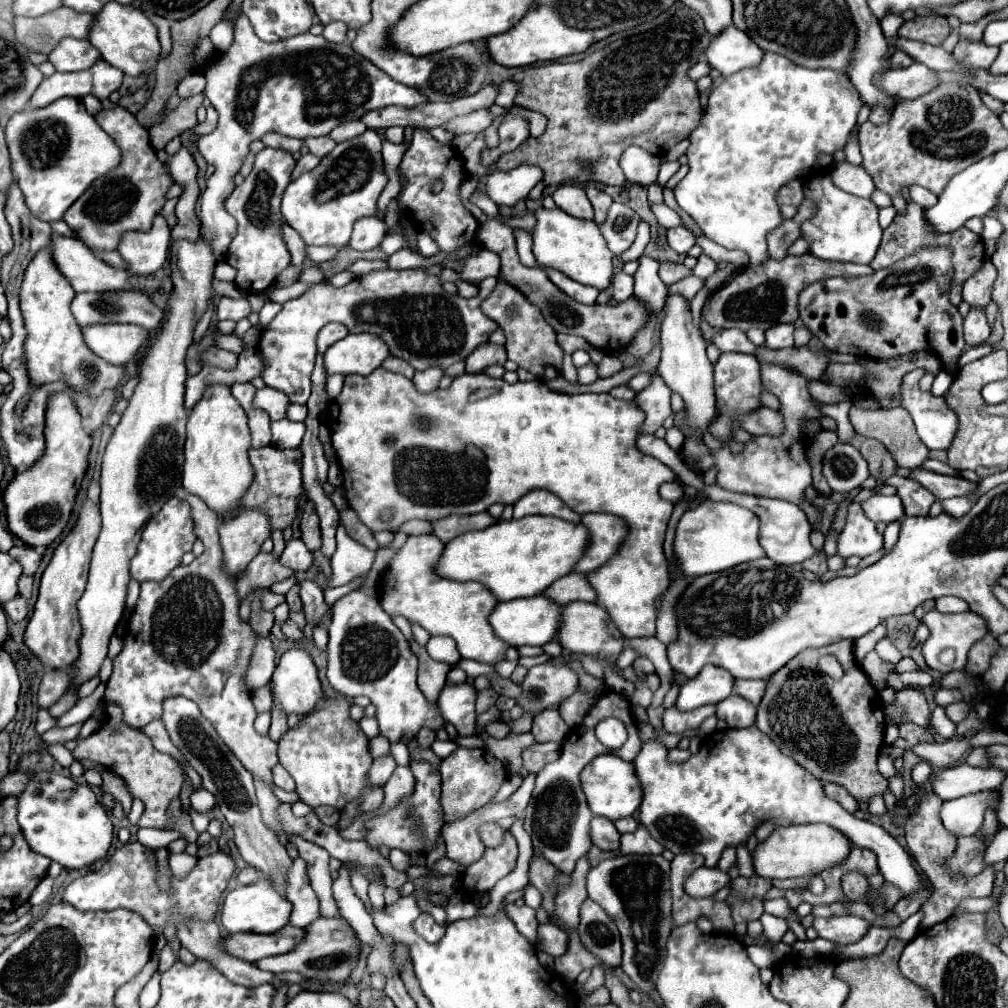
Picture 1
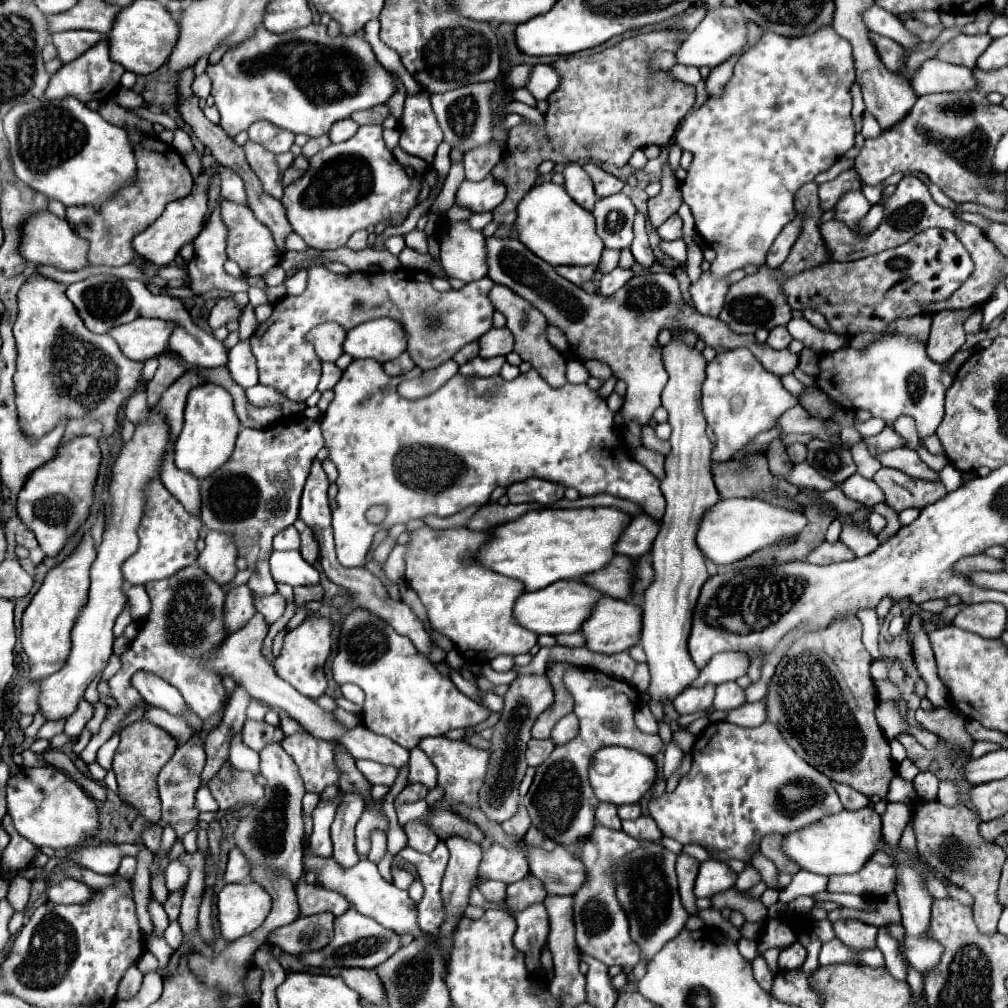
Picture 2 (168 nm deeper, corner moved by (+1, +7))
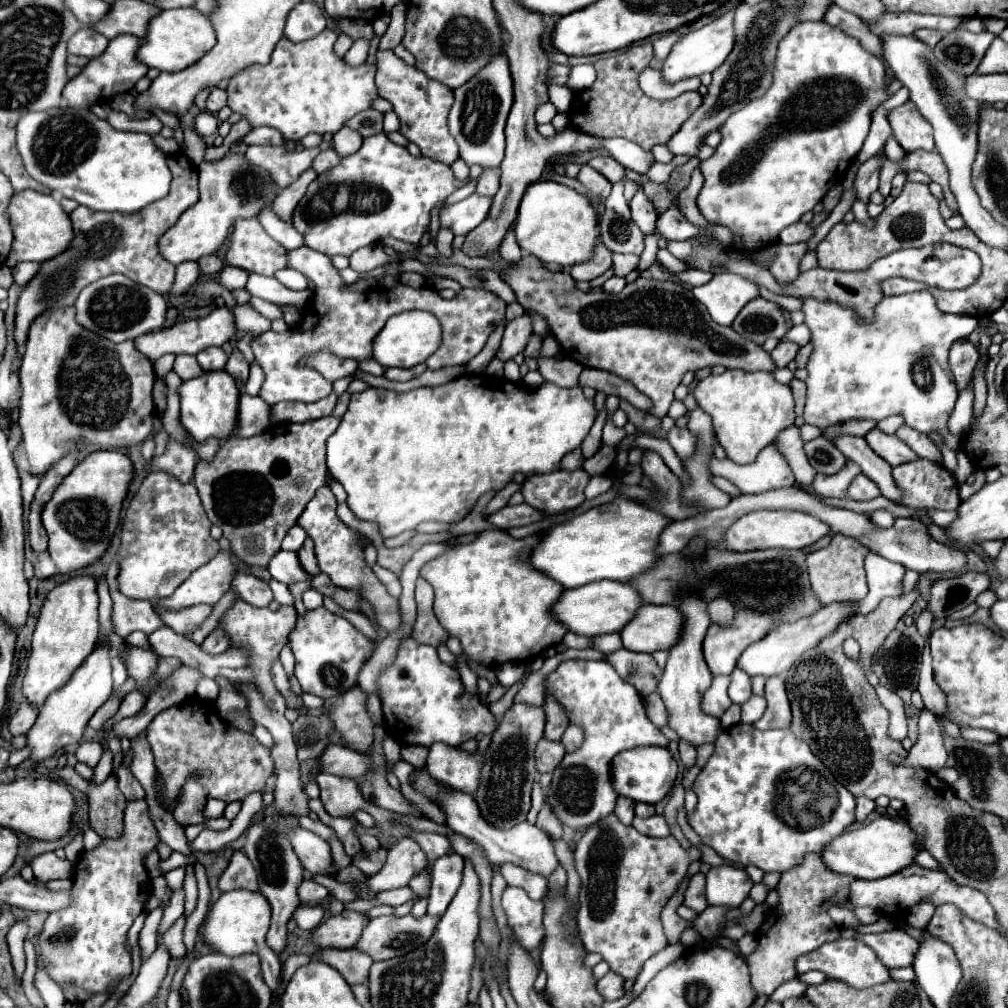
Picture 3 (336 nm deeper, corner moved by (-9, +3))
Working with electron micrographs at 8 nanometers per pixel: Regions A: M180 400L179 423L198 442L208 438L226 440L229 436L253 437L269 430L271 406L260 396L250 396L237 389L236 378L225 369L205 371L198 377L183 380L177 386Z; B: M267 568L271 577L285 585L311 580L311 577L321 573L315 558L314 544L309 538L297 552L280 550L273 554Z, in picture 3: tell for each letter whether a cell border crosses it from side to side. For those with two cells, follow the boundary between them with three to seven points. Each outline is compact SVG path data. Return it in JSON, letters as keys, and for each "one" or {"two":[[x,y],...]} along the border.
{"A":{"two":[[241,392],[236,407],[235,424],[232,434]]},"B":{"two":[[297,552],[297,563],[311,576]]}}

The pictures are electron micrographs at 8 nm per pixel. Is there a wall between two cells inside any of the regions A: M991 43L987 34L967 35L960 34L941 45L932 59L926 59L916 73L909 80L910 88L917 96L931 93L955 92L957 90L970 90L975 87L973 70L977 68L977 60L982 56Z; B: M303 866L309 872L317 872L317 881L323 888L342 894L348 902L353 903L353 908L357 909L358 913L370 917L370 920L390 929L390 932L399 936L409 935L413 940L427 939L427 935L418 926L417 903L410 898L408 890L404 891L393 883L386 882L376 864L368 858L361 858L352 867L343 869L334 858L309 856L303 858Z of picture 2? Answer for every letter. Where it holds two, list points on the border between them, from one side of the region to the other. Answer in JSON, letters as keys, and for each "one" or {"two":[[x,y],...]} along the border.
{"A":{"two":[[934,56],[950,63],[962,64],[972,70]]},"B":"one"}

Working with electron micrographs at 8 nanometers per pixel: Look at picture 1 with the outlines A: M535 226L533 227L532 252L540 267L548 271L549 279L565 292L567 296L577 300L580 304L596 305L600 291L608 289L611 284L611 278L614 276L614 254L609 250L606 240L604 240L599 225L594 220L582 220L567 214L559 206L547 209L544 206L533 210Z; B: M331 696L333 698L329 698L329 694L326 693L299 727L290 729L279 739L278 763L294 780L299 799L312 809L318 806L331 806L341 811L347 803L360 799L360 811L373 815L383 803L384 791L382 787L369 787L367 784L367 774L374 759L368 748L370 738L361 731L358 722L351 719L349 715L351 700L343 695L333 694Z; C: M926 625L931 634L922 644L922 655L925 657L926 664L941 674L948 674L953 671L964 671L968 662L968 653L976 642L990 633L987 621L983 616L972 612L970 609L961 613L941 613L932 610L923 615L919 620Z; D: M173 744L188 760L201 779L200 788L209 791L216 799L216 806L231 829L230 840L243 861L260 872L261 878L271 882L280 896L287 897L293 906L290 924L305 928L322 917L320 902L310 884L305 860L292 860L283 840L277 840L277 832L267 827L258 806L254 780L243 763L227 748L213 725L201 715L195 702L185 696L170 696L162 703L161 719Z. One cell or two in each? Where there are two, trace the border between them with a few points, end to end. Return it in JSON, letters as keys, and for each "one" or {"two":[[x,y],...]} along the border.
{"A":{"two":[[547,270],[553,268],[563,271],[580,283],[593,285],[599,291]]},"B":"one","C":"one","D":{"two":[[294,860],[286,876],[286,896]]}}

